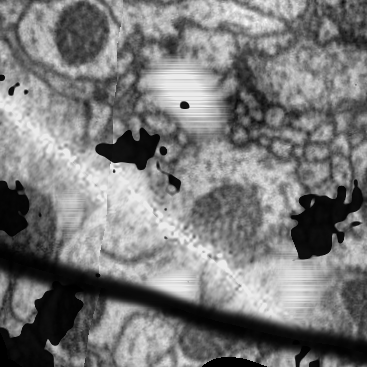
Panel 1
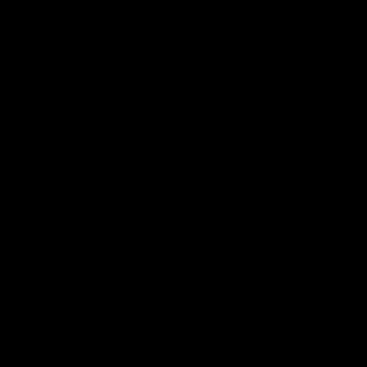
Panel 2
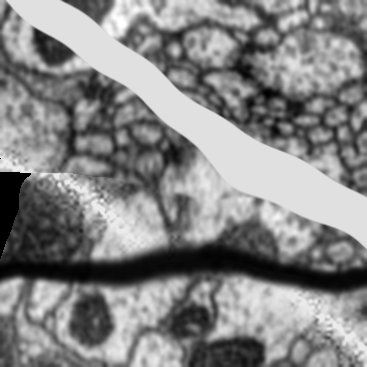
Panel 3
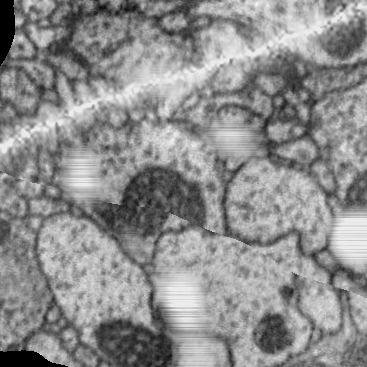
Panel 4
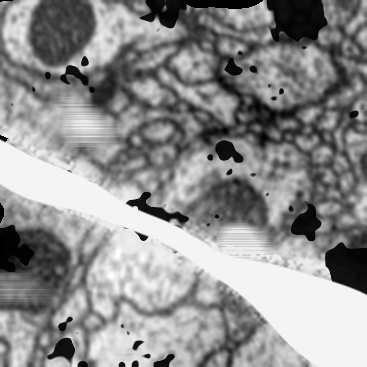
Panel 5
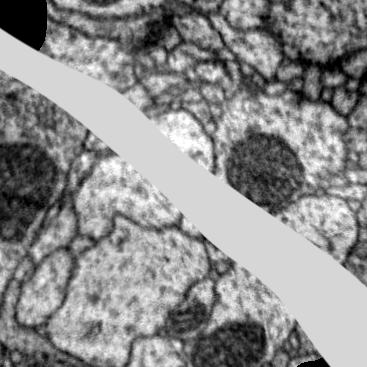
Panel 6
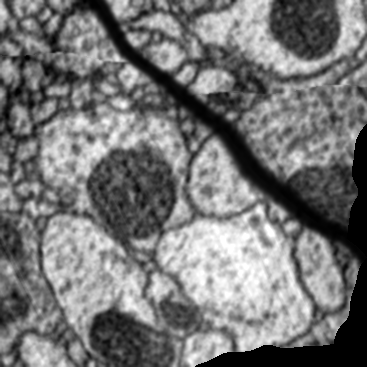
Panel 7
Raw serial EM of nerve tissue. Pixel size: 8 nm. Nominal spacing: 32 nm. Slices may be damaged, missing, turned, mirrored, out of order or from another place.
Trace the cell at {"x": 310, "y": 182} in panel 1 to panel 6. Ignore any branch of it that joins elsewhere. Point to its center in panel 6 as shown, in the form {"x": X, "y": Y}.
{"x": 361, "y": 118}

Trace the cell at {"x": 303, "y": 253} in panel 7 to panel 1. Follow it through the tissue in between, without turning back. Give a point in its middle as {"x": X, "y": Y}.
{"x": 31, "y": 288}

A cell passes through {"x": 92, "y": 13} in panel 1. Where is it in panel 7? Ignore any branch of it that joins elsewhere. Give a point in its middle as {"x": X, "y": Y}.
{"x": 301, "y": 29}

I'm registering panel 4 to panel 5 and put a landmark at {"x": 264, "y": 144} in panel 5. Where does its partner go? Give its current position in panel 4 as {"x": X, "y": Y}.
{"x": 128, "y": 130}

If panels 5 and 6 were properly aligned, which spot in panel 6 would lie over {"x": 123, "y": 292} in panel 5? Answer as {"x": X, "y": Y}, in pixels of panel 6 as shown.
{"x": 115, "y": 208}

